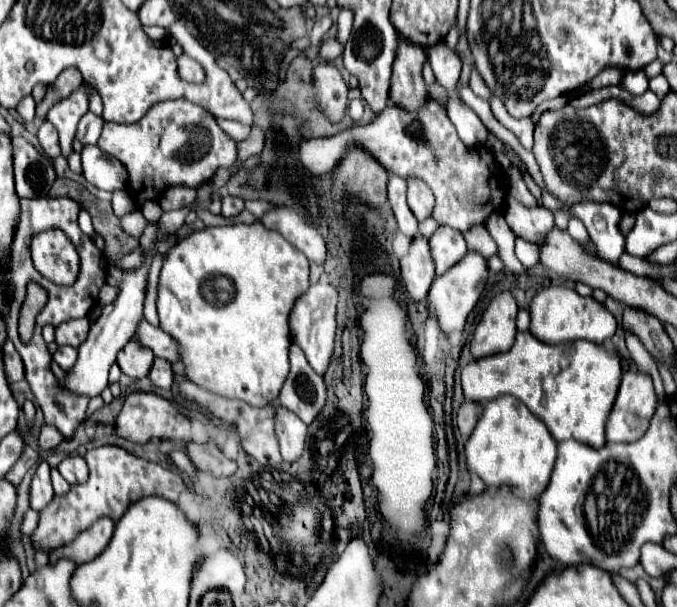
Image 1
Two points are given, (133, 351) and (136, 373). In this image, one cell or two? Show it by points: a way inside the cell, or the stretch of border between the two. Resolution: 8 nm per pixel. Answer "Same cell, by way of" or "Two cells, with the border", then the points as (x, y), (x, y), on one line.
Same cell, by way of (138, 362)

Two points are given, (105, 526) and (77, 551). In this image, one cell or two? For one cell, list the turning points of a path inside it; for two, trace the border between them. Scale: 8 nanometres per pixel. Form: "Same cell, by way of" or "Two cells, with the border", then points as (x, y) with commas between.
Same cell, by way of (99, 524)

